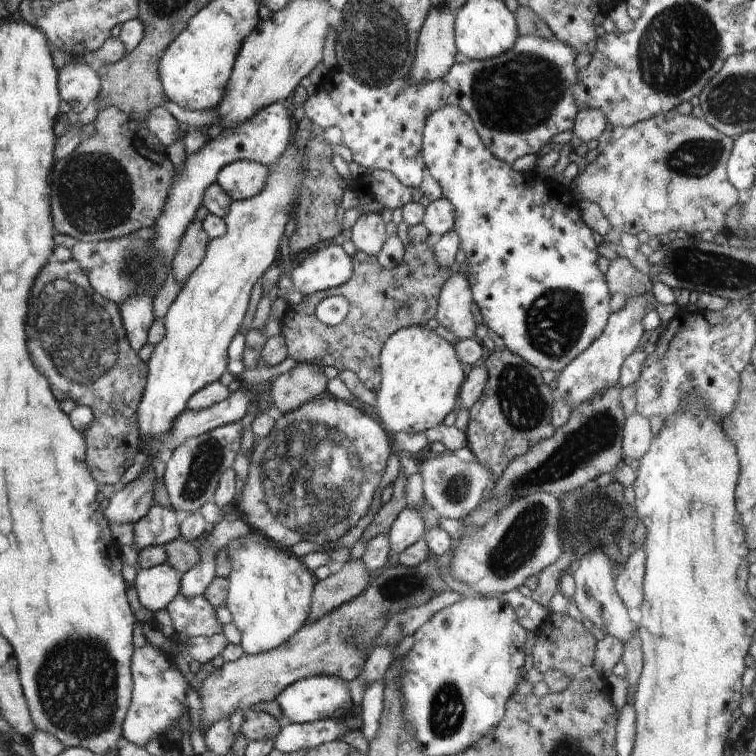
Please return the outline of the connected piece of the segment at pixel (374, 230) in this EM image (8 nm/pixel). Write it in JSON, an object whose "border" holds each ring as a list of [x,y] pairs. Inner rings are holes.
{"border":[[[362,213],[350,228],[349,239],[358,251],[376,257],[389,237],[381,213]]]}

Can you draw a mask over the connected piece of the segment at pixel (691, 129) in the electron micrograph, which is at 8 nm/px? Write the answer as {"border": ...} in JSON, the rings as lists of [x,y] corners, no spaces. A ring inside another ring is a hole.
{"border":[[[677,110],[640,121],[630,128],[606,123],[598,139],[598,156],[579,172],[570,186],[581,196],[581,200],[594,202],[602,209],[611,229],[637,235],[648,232],[651,236],[686,232],[698,236],[706,230],[714,234],[725,232],[725,214],[738,203],[738,191],[727,177],[727,162],[735,139],[718,132],[704,118],[681,115]]]}

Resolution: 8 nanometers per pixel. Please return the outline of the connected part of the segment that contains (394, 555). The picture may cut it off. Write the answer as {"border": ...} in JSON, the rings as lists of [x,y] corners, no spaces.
{"border":[[[404,506],[388,532],[390,552],[388,564],[398,564],[399,554],[427,531],[423,516],[414,508]]]}

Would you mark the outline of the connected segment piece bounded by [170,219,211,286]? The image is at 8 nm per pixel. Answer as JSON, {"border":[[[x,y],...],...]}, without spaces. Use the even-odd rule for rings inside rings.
{"border":[[[194,219],[188,225],[177,253],[171,262],[170,272],[176,277],[181,286],[202,262],[210,241],[210,237],[202,227],[202,221]]]}

